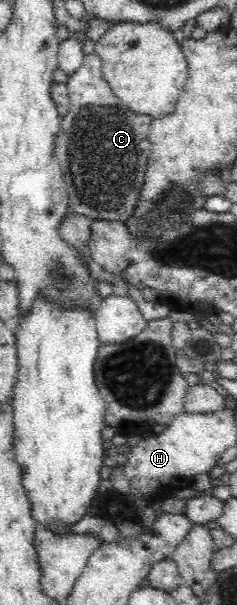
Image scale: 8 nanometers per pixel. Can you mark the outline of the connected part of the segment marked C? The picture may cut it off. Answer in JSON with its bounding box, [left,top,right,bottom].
[55,53,153,222]

